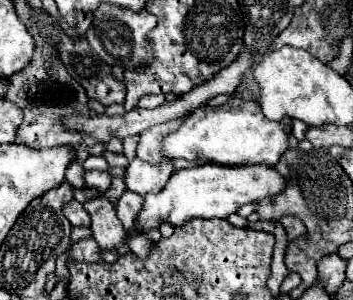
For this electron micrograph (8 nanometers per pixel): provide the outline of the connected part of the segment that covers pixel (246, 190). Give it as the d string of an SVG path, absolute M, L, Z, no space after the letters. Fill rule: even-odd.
M208 162L204 166L194 166L188 170L178 170L170 176L166 188L162 188L158 194L148 194L144 198L144 208L136 218L136 228L138 232L148 232L150 228L158 228L162 222L170 222L172 226L182 226L182 222L190 220L190 218L228 218L230 214L238 212L240 206L244 204L256 204L262 198L274 196L278 192L282 192L286 186L286 180L272 168L266 164L248 164L248 166L222 166L222 164L214 164Z

